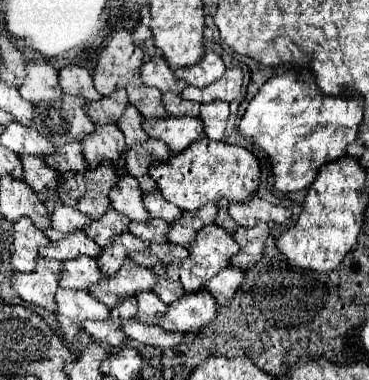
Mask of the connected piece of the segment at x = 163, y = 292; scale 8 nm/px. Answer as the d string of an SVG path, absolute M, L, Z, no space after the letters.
M158 275L158 277L156 277L156 285L154 285L154 293L156 293L166 305L170 305L172 301L176 301L176 299L184 293L184 289L182 289L182 285L180 285L178 281L168 279L166 275Z

